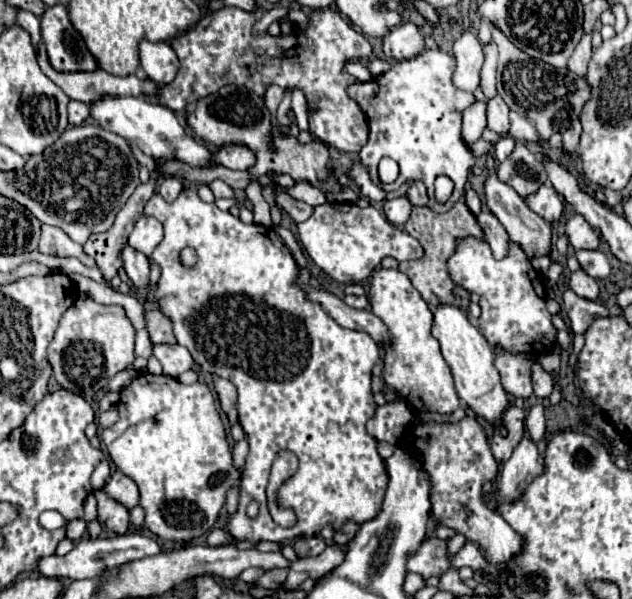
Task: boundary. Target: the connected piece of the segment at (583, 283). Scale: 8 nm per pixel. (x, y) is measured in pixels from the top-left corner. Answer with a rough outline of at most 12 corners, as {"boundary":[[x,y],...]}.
{"boundary":[[582,268],[572,272],[568,286],[578,296],[596,300],[598,282]]}

